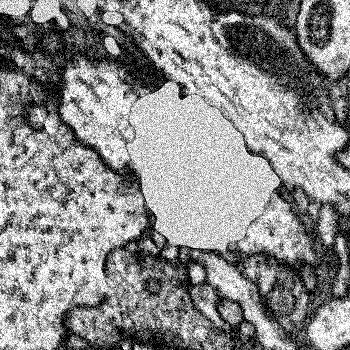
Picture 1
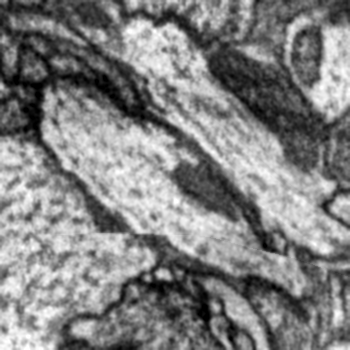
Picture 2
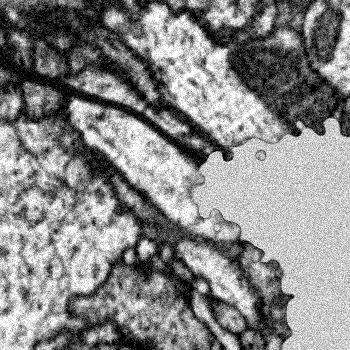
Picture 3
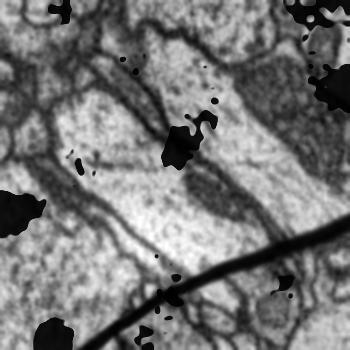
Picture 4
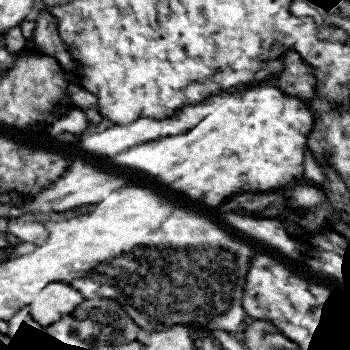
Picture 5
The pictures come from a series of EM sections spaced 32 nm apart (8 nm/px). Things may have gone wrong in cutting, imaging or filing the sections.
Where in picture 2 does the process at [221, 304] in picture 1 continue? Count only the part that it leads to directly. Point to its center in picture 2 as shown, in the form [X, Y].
[241, 340]

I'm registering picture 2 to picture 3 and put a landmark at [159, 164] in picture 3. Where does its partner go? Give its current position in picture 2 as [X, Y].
[133, 200]

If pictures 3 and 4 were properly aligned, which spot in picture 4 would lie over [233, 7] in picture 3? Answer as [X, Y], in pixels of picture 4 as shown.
[233, 24]

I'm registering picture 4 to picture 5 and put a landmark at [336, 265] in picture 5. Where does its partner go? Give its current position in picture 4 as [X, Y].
[144, 3]

